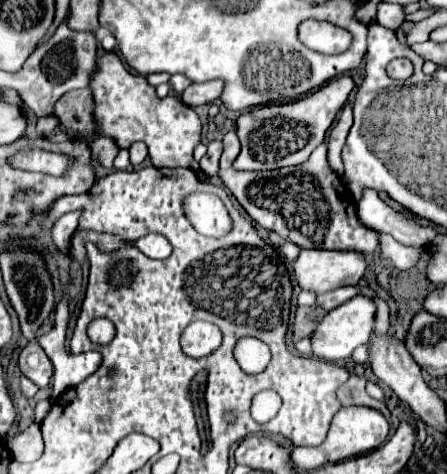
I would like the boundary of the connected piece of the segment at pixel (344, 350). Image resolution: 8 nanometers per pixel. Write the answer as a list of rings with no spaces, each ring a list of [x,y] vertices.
[[[355,296],[341,306],[333,308],[325,314],[325,318],[317,324],[317,328],[311,334],[311,350],[315,358],[327,360],[327,362],[341,362],[351,356],[351,352],[369,342],[369,336],[373,332],[373,318],[375,318],[375,304],[367,296]]]

